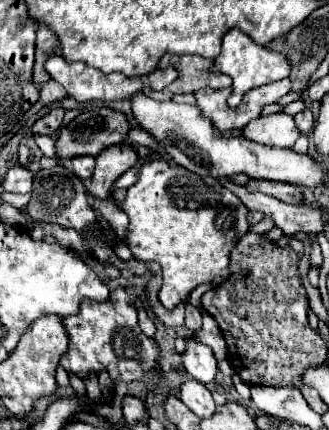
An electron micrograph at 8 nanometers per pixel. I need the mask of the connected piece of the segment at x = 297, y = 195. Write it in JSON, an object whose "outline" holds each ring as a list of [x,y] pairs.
{"outline":[[[251,180],[247,184],[247,190],[259,190],[263,194],[275,196],[281,202],[287,204],[301,204],[303,202],[303,192],[295,186],[289,186],[285,182],[273,182],[273,180]]]}

